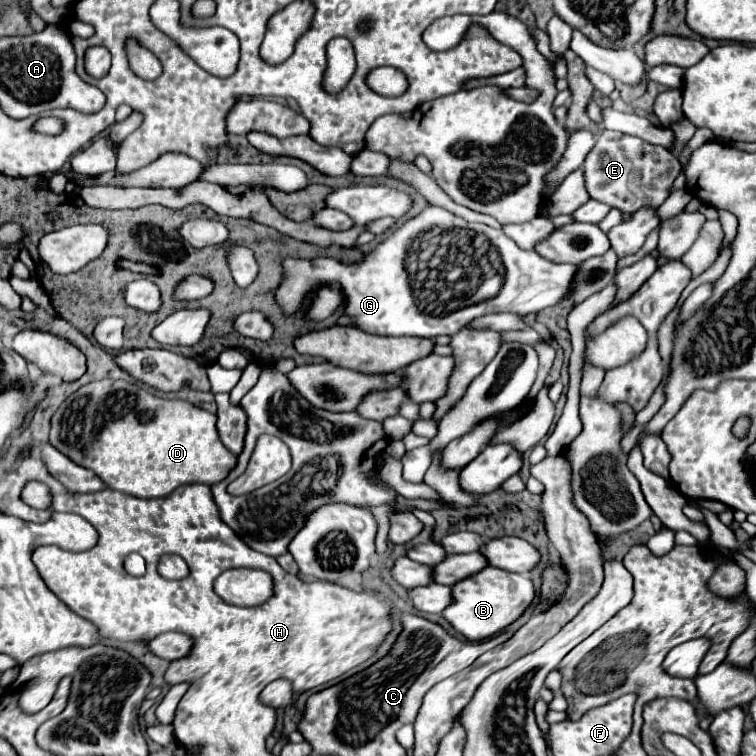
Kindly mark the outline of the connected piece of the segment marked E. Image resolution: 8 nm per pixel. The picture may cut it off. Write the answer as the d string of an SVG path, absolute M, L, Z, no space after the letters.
M604 130L584 162L586 190L590 198L602 200L622 212L634 212L642 206L658 208L670 194L670 186L680 172L680 162L666 148L648 144L636 136Z

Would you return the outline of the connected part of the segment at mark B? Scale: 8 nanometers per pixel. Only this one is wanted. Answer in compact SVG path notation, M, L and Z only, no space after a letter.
M486 566L480 572L456 582L452 588L452 602L442 616L456 632L468 640L484 640L510 626L534 600L534 586L526 574L512 574L500 568Z

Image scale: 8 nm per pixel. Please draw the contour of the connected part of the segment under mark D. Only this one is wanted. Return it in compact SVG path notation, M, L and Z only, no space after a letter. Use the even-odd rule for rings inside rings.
M98 380L82 386L68 396L52 416L50 444L82 468L92 470L110 490L118 490L136 498L162 498L182 484L208 484L226 478L236 456L224 448L216 432L216 416L196 408L184 400L164 400L148 394L138 384L126 380ZM80 398L86 400L82 410L80 434Z

